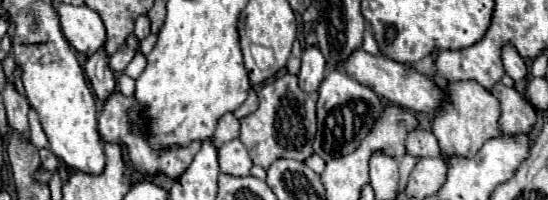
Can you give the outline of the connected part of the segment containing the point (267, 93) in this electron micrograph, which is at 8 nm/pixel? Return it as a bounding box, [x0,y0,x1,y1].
[240,72,318,170]

